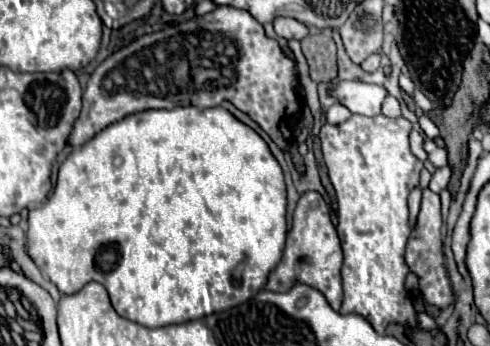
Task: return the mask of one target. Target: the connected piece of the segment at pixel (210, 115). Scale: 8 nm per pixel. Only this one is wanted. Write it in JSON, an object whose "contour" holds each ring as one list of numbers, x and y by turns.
{"contour":[[177,106,173,110,145,110,131,114,85,142,81,148,73,150,67,160,59,166,59,178,53,194,39,208,29,210,29,256,35,260,39,270,49,276,49,280,63,294,79,292,87,282,99,282,107,288,111,304,119,316,137,322,147,328,159,328,169,324,181,324,197,320,221,310,229,310,247,302,257,294,269,272,281,262,287,236,287,190,283,182,283,170,275,156,271,154,267,142,247,124,237,120,229,110,215,106,199,110,195,106]]}

